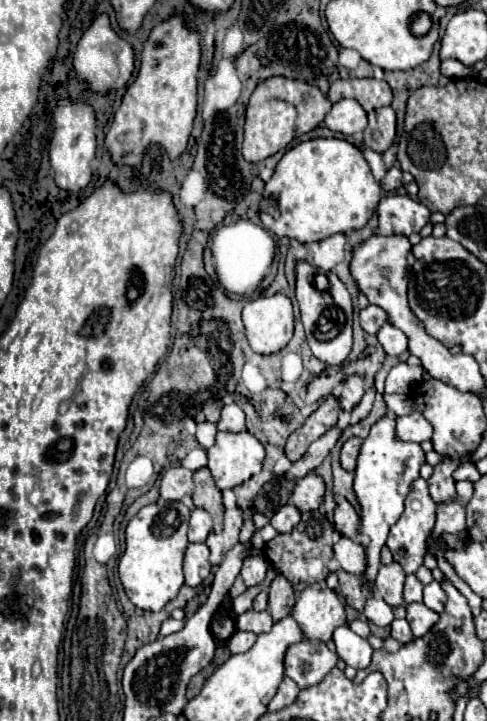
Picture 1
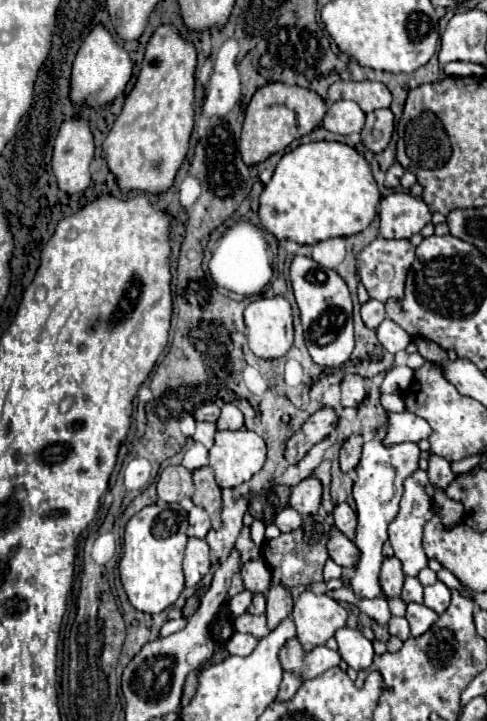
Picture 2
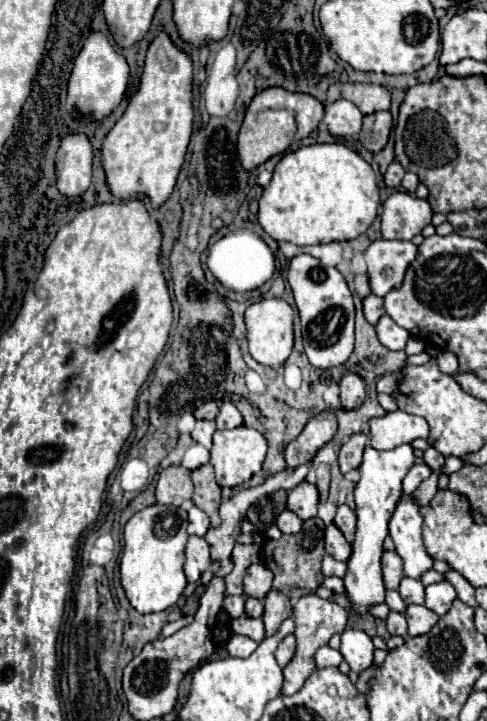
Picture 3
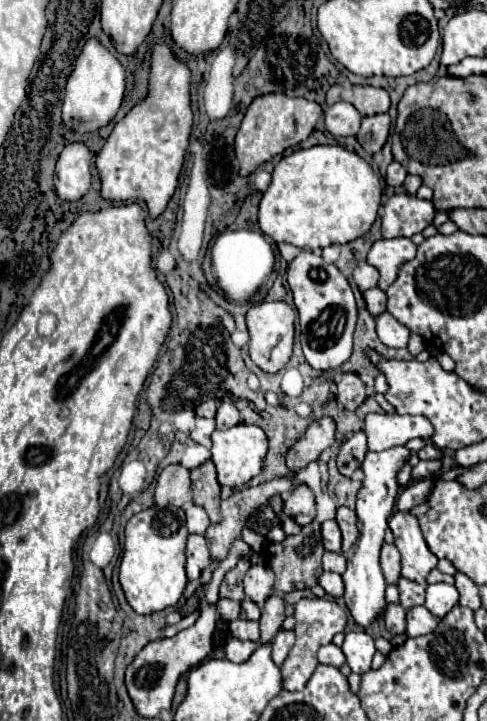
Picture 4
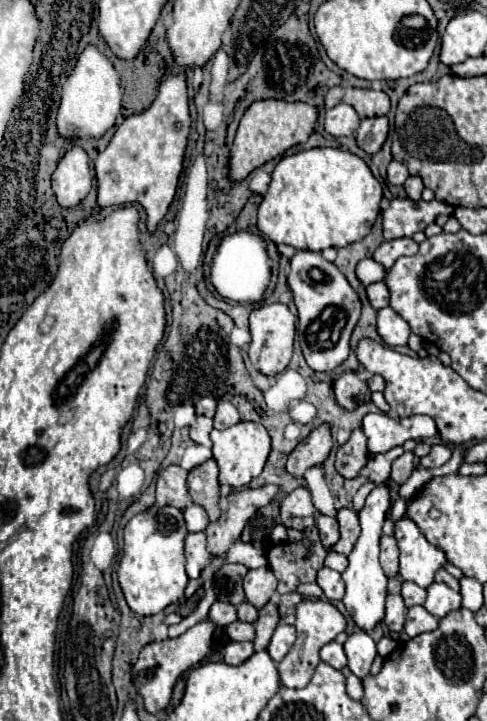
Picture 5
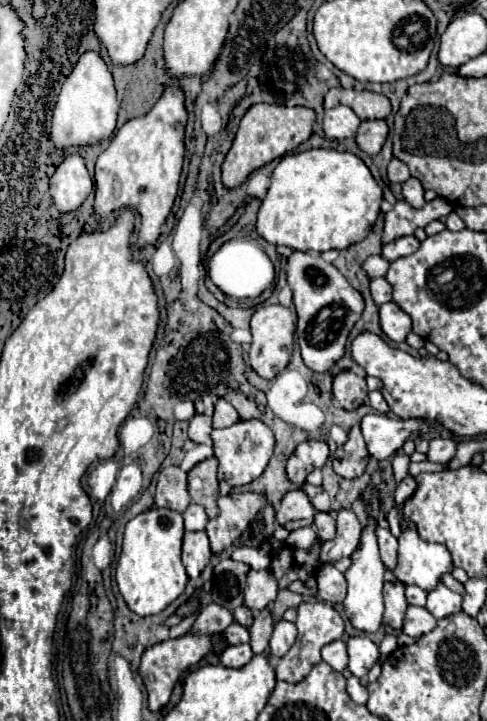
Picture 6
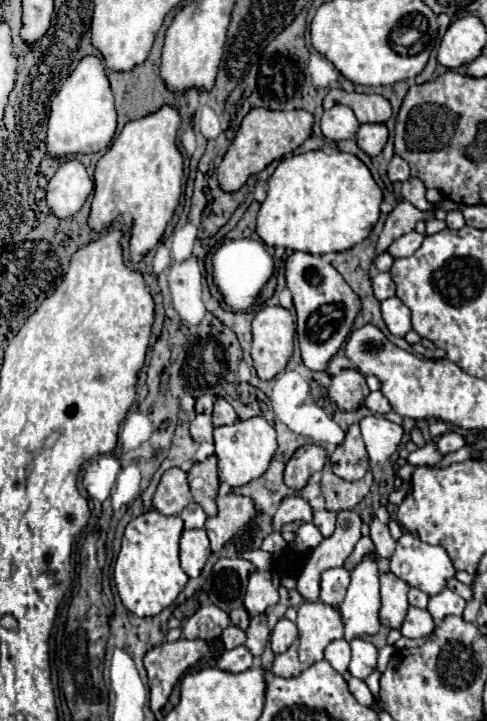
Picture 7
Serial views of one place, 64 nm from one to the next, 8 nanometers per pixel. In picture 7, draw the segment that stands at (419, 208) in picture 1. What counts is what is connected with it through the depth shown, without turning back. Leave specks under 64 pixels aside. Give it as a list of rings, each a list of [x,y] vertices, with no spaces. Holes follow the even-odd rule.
[[[404,200],[398,202],[396,208],[394,208],[394,210],[388,214],[388,218],[386,218],[384,230],[382,230],[380,238],[378,238],[376,252],[378,252],[378,254],[386,252],[388,246],[390,246],[396,238],[412,232],[414,226],[416,226],[416,222],[420,222],[420,220],[426,222],[426,220],[434,218],[434,210],[436,210],[438,206],[440,206],[440,204],[436,204],[432,210],[418,210],[418,208],[414,208],[410,202],[404,202]]]

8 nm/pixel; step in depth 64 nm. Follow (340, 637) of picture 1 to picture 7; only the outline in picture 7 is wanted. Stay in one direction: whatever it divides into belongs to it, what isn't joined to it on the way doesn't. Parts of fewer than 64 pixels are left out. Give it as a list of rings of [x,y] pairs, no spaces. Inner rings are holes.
[[[356,638],[350,642],[352,648],[352,660],[350,660],[350,674],[356,678],[366,678],[374,668],[376,668],[376,658],[378,658],[378,650],[376,646],[366,640],[366,638]]]

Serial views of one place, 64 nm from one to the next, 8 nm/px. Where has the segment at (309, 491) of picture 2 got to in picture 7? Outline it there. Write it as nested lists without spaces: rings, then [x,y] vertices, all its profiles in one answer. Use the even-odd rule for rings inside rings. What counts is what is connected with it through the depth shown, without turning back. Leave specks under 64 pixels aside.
[[[300,494],[286,496],[286,498],[282,500],[278,512],[274,514],[274,530],[280,532],[284,524],[294,522],[294,520],[312,522],[312,508],[310,508],[310,504],[308,504]]]

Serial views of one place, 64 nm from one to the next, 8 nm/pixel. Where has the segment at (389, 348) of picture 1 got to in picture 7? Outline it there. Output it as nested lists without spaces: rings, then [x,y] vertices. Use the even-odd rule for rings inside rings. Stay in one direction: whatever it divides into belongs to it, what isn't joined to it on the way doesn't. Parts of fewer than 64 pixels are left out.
[[[396,296],[382,302],[382,318],[384,318],[386,328],[392,336],[404,338],[412,330],[410,310]]]

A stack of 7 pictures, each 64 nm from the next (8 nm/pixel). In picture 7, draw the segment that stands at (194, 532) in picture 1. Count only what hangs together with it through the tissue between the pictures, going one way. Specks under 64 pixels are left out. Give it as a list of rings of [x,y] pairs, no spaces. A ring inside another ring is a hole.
[[[190,502],[180,516],[182,516],[182,520],[184,520],[184,528],[186,528],[186,530],[190,530],[190,528],[204,528],[206,514],[204,514],[204,510],[202,510],[200,504]]]

